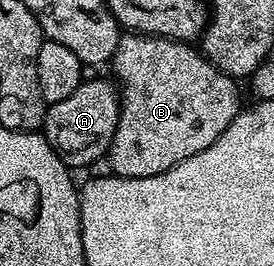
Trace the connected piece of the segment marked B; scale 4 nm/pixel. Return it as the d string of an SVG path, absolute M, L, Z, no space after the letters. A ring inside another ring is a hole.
M126 32L113 56L112 69L121 95L121 110L107 156L118 177L159 175L183 163L183 159L199 155L203 147L211 147L211 143L215 143L215 139L227 131L243 108L241 97L237 94L238 82L222 69L216 69L200 48L183 41Z

